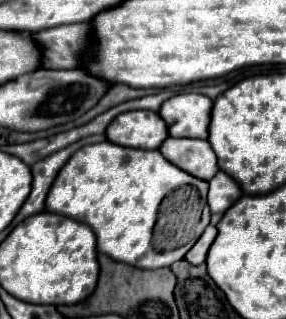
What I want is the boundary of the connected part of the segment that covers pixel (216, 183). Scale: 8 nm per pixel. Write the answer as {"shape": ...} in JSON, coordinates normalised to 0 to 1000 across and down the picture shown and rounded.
{"shape":[[[762,539],[762,545],[734,564],[727,646],[734,646],[741,671],[755,671],[755,665],[783,671],[839,614],[846,614],[839,583],[832,583],[825,564],[811,564],[790,539]]]}

